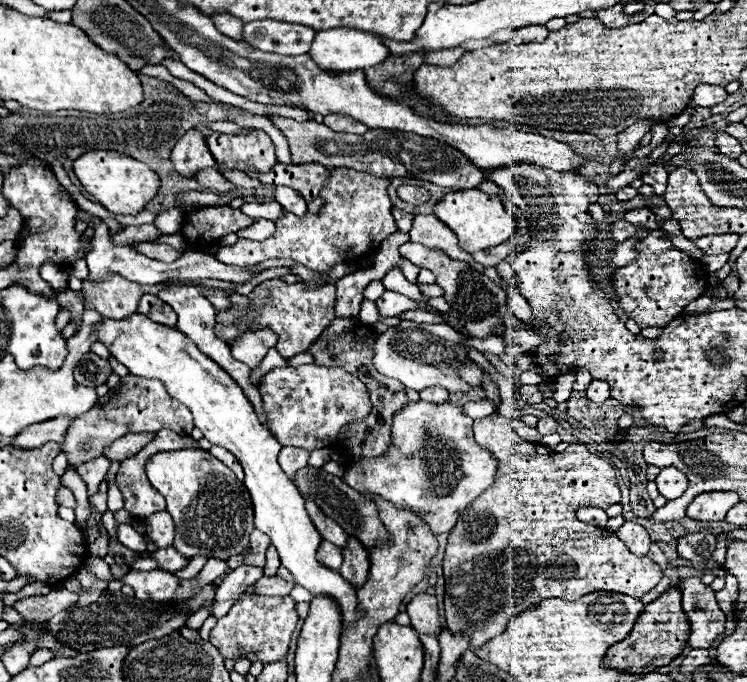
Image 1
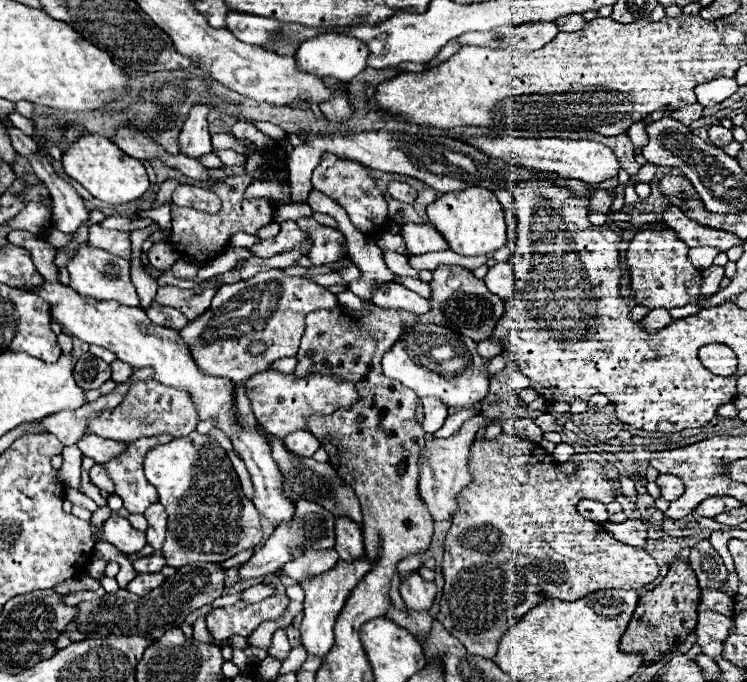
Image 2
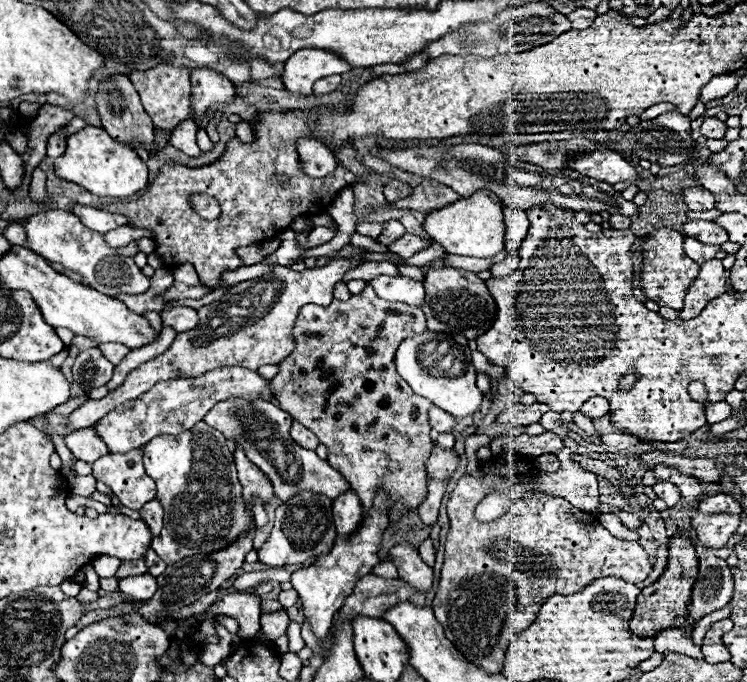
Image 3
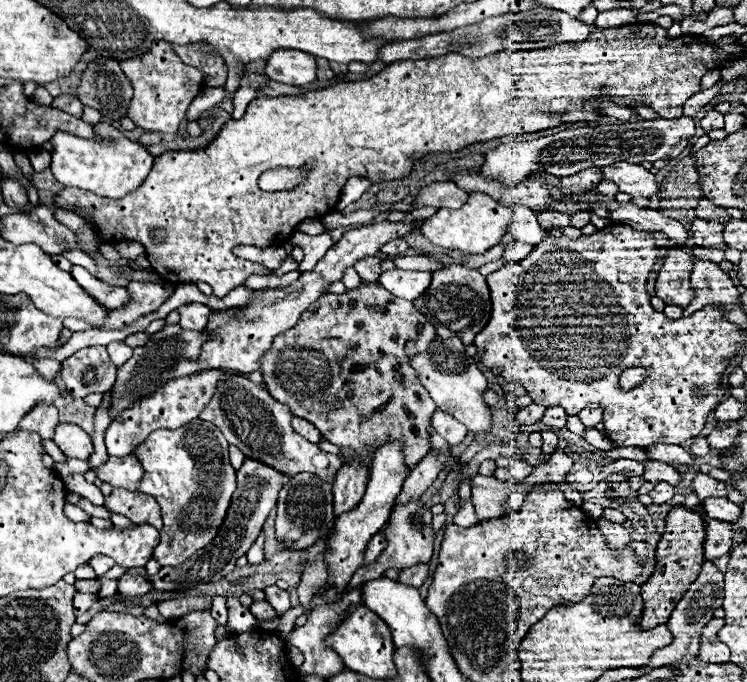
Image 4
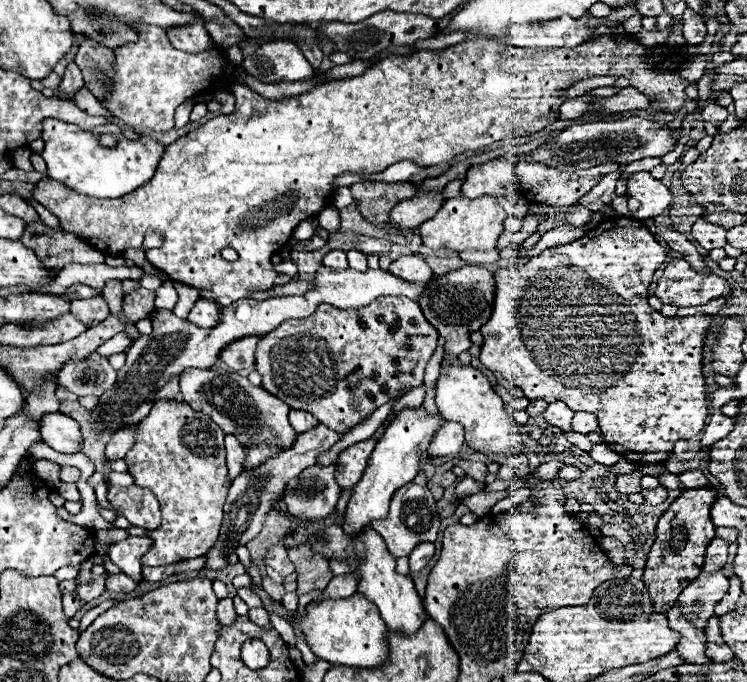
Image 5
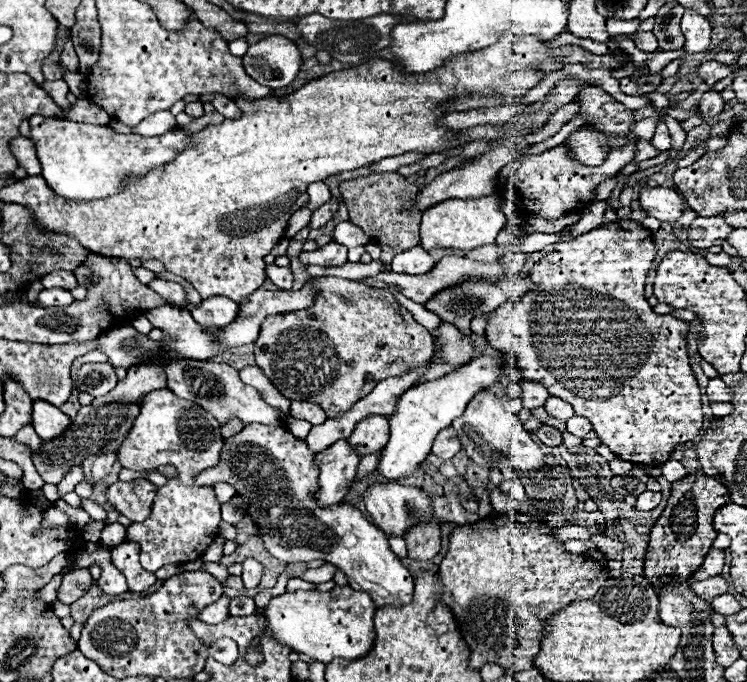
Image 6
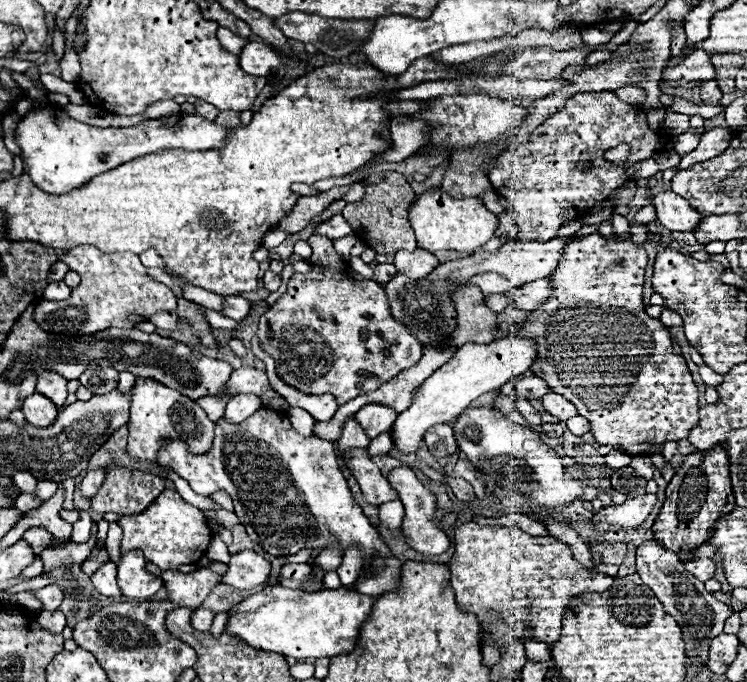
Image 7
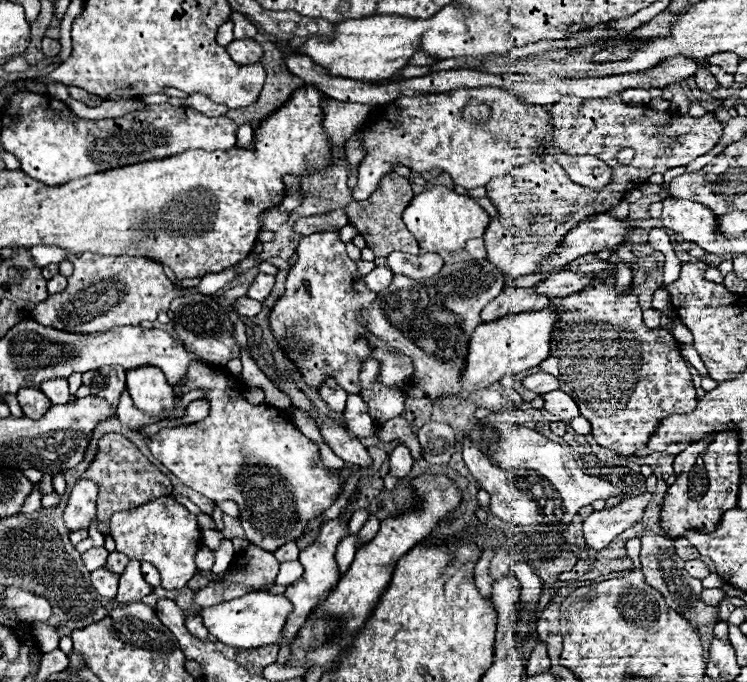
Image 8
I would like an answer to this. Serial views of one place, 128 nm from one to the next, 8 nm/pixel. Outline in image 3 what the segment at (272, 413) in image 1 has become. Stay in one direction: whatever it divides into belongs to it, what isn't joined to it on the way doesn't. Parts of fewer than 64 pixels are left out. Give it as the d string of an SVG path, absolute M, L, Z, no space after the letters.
M222 368L214 372L206 372L198 378L178 378L178 380L166 380L144 392L144 396L138 396L136 400L130 400L128 404L120 404L120 408L114 408L96 424L98 436L108 444L110 452L128 452L134 448L140 448L148 444L154 436L162 434L180 434L190 430L194 424L198 424L208 410L222 400L228 400L232 396L242 396L246 400L268 400L274 402L274 392L270 390L270 380L262 378L258 372L252 372L248 368Z

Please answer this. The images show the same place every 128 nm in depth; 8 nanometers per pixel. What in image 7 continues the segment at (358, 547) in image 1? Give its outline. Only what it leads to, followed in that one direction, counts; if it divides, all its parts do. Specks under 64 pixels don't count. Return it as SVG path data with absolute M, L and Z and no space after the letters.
M368 404L356 414L356 422L362 426L362 430L370 440L374 440L384 432L390 432L394 420L396 420L396 412L380 404Z

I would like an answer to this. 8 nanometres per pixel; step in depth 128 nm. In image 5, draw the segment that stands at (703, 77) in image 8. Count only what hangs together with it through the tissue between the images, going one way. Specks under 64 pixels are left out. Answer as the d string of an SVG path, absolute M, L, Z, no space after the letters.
M716 102L708 104L708 106L702 110L702 120L704 120L704 122L712 122L712 124L716 124L716 122L724 122L726 116L728 116L726 108L718 106Z

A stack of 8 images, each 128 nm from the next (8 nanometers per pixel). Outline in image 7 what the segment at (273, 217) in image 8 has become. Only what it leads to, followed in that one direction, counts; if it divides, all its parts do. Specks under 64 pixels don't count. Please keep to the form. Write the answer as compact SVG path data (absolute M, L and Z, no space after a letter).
M350 185L332 188L332 190L328 190L320 196L300 196L292 214L286 216L278 224L278 228L286 230L286 232L302 232L312 222L312 218L318 216L326 208L326 204L330 204L332 200L341 199L348 188L350 188Z

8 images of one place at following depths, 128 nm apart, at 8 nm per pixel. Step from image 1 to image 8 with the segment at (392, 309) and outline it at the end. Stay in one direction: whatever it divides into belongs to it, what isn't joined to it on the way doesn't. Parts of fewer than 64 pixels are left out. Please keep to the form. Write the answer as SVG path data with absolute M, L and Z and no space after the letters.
M392 252L388 258L388 266L392 272L400 272L412 280L432 278L438 274L444 266L444 260L438 254L404 254L404 252Z

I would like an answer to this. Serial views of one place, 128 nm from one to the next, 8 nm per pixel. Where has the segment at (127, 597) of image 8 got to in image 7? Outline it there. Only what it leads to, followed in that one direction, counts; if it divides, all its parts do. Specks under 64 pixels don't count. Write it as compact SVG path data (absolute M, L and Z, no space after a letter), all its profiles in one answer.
M130 550L120 556L117 580L122 594L128 598L146 600L162 588L162 578L146 570L146 560L140 550Z

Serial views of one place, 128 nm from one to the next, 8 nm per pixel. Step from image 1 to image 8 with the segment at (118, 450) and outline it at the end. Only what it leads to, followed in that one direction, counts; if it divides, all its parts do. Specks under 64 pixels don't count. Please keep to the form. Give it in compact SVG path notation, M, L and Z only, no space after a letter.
M20 388L16 398L22 406L24 416L32 420L38 420L40 416L44 416L44 412L48 412L48 408L52 406L52 402L38 388Z

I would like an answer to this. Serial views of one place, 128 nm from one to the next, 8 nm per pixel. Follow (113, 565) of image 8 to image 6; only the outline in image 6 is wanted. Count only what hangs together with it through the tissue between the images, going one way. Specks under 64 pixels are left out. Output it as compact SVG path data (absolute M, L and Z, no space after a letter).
M118 522L108 524L102 530L102 542L110 546L118 546L124 540L124 534L126 534L126 528L122 524Z

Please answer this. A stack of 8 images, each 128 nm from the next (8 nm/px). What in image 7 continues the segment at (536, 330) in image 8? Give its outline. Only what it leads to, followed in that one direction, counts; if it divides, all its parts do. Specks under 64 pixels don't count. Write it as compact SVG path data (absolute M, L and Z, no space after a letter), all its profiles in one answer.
M516 332L490 344L466 344L452 356L448 364L444 364L444 368L438 368L438 372L424 380L424 384L412 398L410 408L396 416L390 432L394 448L400 454L414 454L422 446L428 428L456 420L456 416L460 416L472 400L490 390L500 390L508 380L524 374L530 368L532 360L536 360L534 342L530 338L518 336Z

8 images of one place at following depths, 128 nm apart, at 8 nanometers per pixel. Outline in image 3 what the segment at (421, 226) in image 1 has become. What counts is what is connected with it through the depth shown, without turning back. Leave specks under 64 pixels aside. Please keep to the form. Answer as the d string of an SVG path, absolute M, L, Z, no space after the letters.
M406 232L398 242L394 242L394 244L390 246L390 250L394 250L396 254L400 254L400 256L404 256L404 258L410 258L410 256L414 256L414 254L426 250L428 246L432 246L430 240L424 240L424 238L420 238L420 236L414 236L414 234L408 234L408 232Z

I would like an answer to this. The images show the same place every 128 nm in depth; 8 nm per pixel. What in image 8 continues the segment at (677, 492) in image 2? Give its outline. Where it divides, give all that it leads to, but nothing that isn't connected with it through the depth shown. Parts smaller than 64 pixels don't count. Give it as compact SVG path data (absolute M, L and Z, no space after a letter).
M647 491L642 496L630 496L616 506L606 506L604 510L592 512L584 520L584 538L588 548L594 552L604 550L618 534L638 524L651 498L652 494Z

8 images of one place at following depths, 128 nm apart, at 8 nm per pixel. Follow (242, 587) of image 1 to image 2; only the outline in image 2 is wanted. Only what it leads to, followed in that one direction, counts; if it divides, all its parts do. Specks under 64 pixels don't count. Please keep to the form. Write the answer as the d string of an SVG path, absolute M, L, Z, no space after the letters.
M308 500L296 502L294 518L288 524L282 524L280 528L276 528L274 534L266 540L266 544L258 552L254 552L254 556L248 562L244 562L238 568L240 580L254 580L266 574L274 574L278 568L290 562L292 548L304 548L306 552L308 550L332 550L334 548L334 516L314 502L308 502Z

